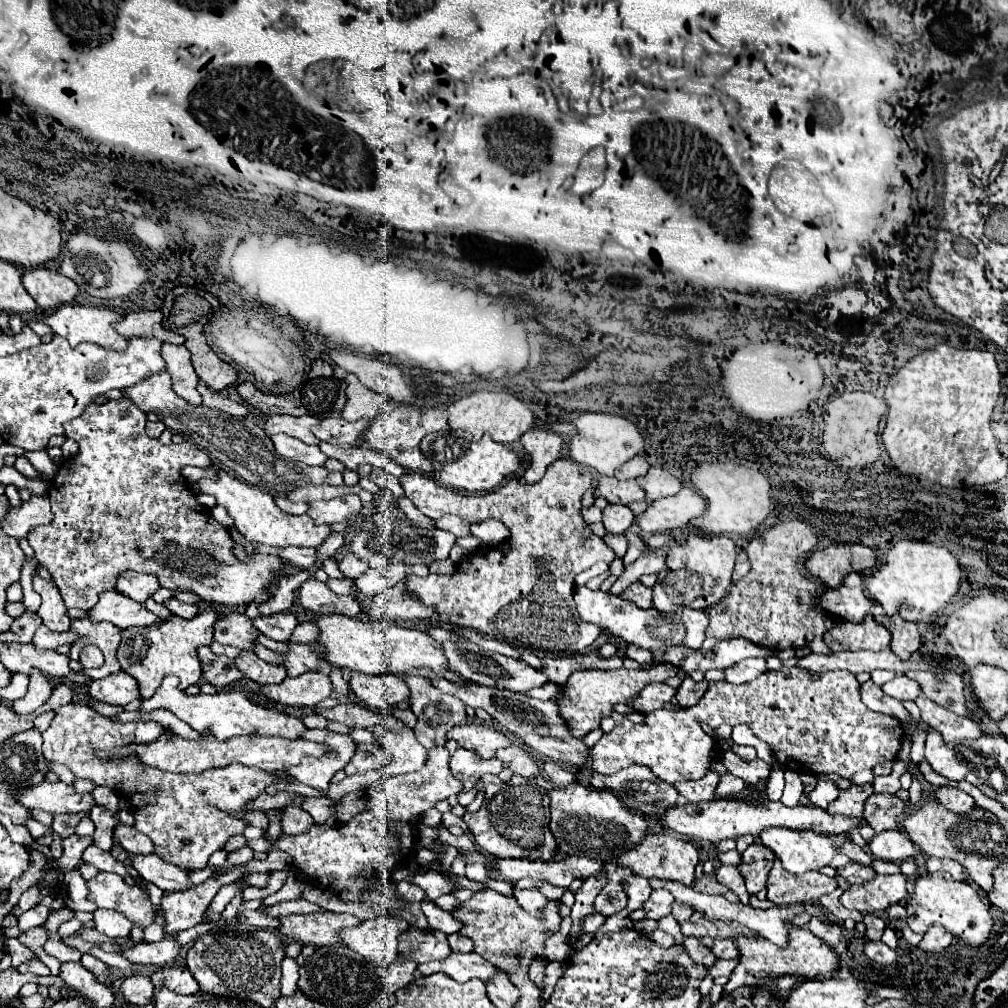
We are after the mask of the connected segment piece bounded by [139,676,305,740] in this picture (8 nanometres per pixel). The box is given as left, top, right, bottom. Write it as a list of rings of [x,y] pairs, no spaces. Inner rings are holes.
[[[165,676],[161,686],[157,688],[157,692],[151,698],[143,700],[139,710],[151,712],[151,710],[159,710],[159,708],[171,710],[177,718],[187,722],[197,732],[203,732],[209,728],[217,740],[227,740],[231,736],[245,736],[245,734],[247,736],[249,734],[267,734],[267,736],[297,738],[301,734],[301,730],[305,730],[305,726],[299,718],[261,708],[261,706],[249,702],[241,692],[217,692],[213,696],[205,696],[205,694],[189,696],[177,688],[175,676]]]

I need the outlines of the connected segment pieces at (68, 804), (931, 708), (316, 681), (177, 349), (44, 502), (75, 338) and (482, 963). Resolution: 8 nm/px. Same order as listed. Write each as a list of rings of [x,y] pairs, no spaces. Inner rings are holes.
[[[39,782],[17,790],[17,800],[27,808],[41,808],[51,814],[79,814],[91,810],[95,800],[91,794],[77,794],[73,786],[63,782]]]
[[[919,696],[915,700],[915,704],[921,710],[921,720],[927,726],[931,726],[933,730],[937,730],[945,742],[971,740],[971,738],[979,738],[983,734],[981,728],[971,718],[957,716],[955,712],[951,712],[947,708],[941,708],[939,704],[935,704],[929,698]]]
[[[307,672],[297,678],[285,678],[281,684],[261,686],[261,692],[281,704],[289,706],[317,706],[331,694],[331,680],[323,672]]]
[[[163,344],[161,356],[165,360],[165,370],[171,376],[171,386],[173,390],[187,400],[189,404],[201,404],[201,394],[195,390],[199,378],[189,362],[189,350],[185,346],[175,346],[175,344]]]
[[[31,496],[27,502],[21,502],[19,506],[9,506],[1,526],[3,526],[3,532],[13,538],[27,538],[33,526],[49,524],[51,520],[53,520],[53,514],[49,508],[49,498]]]
[[[63,304],[43,318],[43,322],[57,336],[67,338],[71,346],[77,346],[79,342],[95,342],[121,352],[127,348],[127,340],[113,328],[113,322],[117,320],[121,320],[121,316],[109,308],[81,304]]]
[[[453,952],[445,960],[419,964],[417,972],[421,976],[429,976],[433,972],[443,972],[449,978],[453,978],[455,982],[467,982],[471,978],[487,980],[487,978],[495,976],[497,968],[493,964],[489,964],[485,958],[481,958],[479,954],[475,954],[475,952],[471,952],[471,954],[455,954]]]

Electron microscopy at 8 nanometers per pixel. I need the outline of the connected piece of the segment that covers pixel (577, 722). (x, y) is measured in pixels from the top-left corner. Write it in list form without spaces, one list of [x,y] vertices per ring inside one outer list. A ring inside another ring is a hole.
[[[658,663],[649,668],[637,668],[637,670],[577,670],[569,676],[567,684],[561,686],[561,696],[557,698],[559,714],[565,718],[571,734],[575,738],[583,738],[591,730],[599,728],[599,720],[603,716],[609,716],[613,712],[615,704],[627,704],[637,696],[639,690],[643,690],[649,682],[665,682],[665,678],[675,676],[677,668],[669,663]]]

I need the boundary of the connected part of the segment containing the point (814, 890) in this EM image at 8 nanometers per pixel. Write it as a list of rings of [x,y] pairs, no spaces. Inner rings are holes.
[[[775,860],[771,874],[769,874],[769,882],[767,882],[767,898],[777,906],[813,904],[823,894],[829,894],[835,888],[837,888],[835,878],[823,876],[819,872],[795,876],[783,870],[781,862]]]

